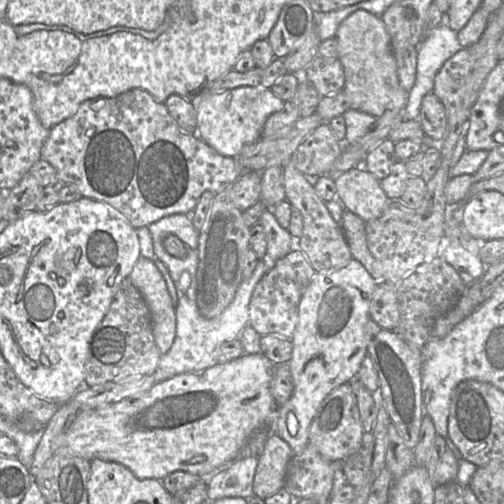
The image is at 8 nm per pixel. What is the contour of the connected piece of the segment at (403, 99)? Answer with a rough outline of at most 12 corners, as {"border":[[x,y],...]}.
{"border":[[356,11],[334,38],[350,109],[402,112],[391,37]]}

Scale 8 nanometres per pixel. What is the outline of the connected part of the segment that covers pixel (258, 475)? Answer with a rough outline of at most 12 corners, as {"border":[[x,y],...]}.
{"border":[[271,432],[253,479],[265,499],[285,486],[294,453]]}

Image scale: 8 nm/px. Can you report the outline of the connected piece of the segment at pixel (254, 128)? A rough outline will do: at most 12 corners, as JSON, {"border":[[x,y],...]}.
{"border":[[252,86],[203,92],[197,135],[237,157],[285,104]]}

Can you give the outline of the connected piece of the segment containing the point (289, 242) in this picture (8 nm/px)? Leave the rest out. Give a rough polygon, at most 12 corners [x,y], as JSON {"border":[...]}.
{"border":[[272,209],[261,216],[271,263],[296,249],[296,240]]}

